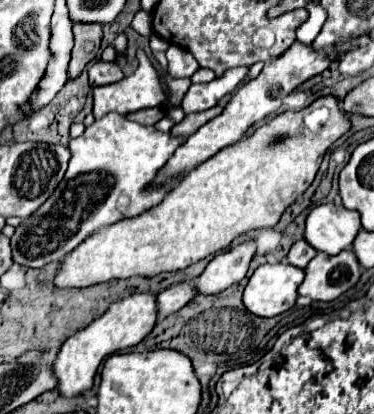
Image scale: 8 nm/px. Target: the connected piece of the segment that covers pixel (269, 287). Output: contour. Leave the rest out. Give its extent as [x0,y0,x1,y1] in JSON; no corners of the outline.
[243,262,305,318]

